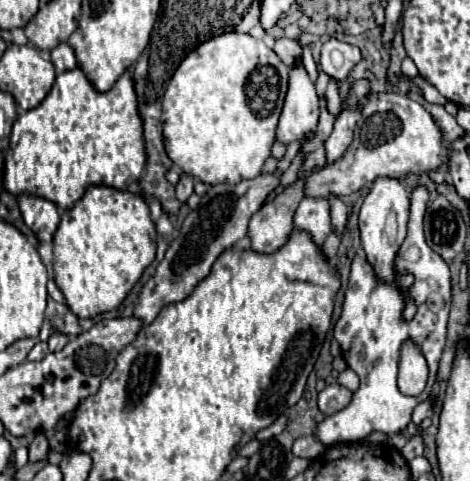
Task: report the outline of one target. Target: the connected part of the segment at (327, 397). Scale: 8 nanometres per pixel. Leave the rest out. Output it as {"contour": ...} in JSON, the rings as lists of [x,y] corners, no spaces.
{"contour":[[[332,383],[318,393],[318,407],[324,415],[334,415],[342,411],[350,403],[350,399],[352,399],[352,391],[348,391],[338,383]]]}

